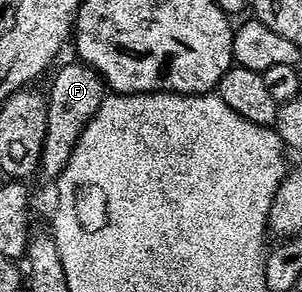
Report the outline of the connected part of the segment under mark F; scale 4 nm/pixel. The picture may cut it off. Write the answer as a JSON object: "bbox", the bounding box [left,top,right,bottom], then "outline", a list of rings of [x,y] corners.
{"bbox":[40,59,108,179],"outline":[[[71,59],[67,65],[61,65],[59,64],[53,70],[54,78],[50,81],[50,89],[48,88],[46,98],[48,123],[44,135],[40,169],[43,174],[46,172],[50,179],[56,179],[61,175],[62,168],[68,163],[84,127],[96,115],[100,103],[108,95],[106,82],[85,61]]]}

